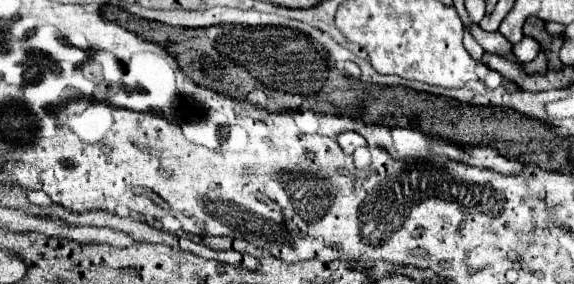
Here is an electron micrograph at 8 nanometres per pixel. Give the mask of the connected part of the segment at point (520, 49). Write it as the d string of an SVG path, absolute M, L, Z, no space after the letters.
M524 36L520 42L514 44L514 54L516 54L516 58L518 58L520 62L530 62L530 60L534 60L534 58L538 56L538 52L540 52L540 44L538 44L538 40L532 38L532 36Z

